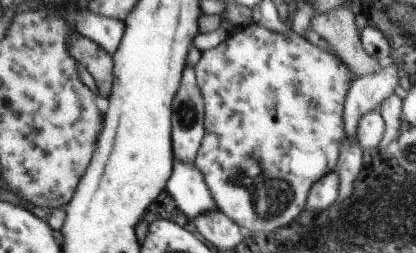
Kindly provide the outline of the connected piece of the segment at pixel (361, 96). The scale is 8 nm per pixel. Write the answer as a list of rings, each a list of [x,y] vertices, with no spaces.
[[[391,59],[379,72],[357,77],[350,84],[343,105],[343,124],[348,139],[356,137],[360,118],[394,94],[398,84],[399,73]]]

